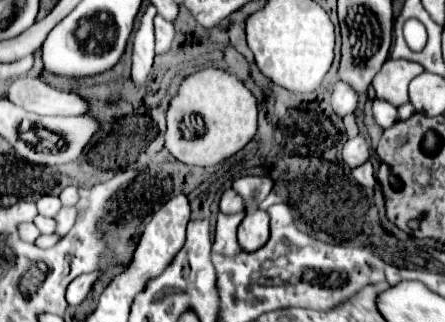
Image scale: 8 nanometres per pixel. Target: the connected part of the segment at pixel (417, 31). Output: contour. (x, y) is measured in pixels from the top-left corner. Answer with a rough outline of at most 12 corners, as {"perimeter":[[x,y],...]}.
{"perimeter":[[416,18],[406,20],[404,38],[412,50],[426,44],[426,28]]}

